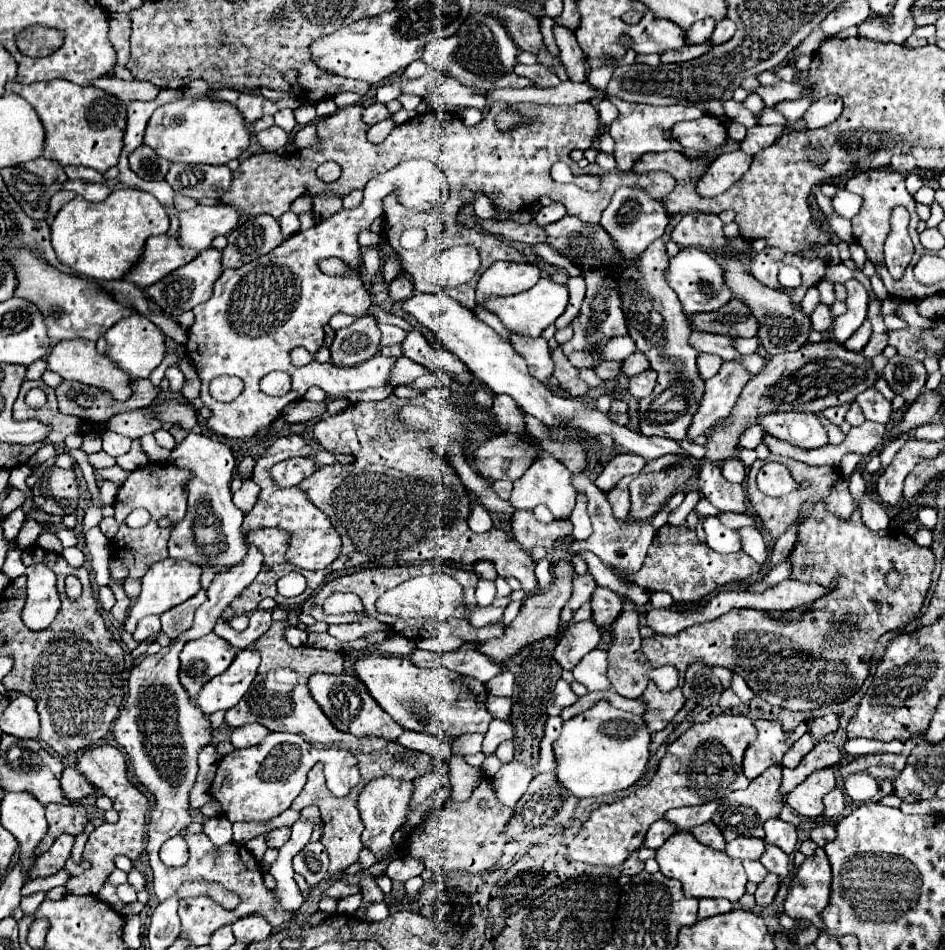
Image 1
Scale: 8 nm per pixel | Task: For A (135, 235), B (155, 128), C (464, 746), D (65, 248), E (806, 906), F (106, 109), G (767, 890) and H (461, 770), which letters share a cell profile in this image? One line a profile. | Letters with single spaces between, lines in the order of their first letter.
A D
B
C
E
F
G
H

